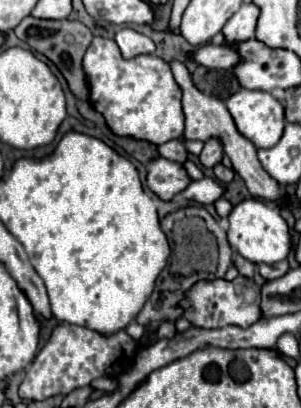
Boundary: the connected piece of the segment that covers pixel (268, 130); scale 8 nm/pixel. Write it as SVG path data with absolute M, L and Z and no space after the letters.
M241 88L227 100L237 130L257 148L273 148L285 128L283 104L269 92Z

